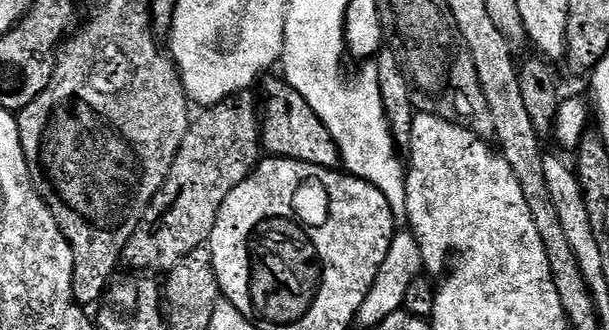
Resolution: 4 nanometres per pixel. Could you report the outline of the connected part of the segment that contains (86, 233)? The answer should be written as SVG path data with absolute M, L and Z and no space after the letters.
M84 21L81 28L69 39L63 40L57 50L54 74L48 87L44 87L44 91L40 91L40 95L32 99L32 103L28 103L28 107L24 107L17 114L18 135L26 156L30 180L33 181L35 189L38 190L38 196L48 207L48 211L53 215L60 231L72 247L74 300L83 307L89 307L93 301L98 303L103 300L108 289L108 282L115 276L113 275L114 268L119 268L122 249L142 221L146 208L150 206L150 200L156 196L166 181L174 157L178 154L179 147L182 146L184 135L190 130L192 105L187 98L186 88L182 85L182 76L178 73L178 66L163 50L163 54L158 50L158 45L154 40L156 40L156 34L151 21Z

